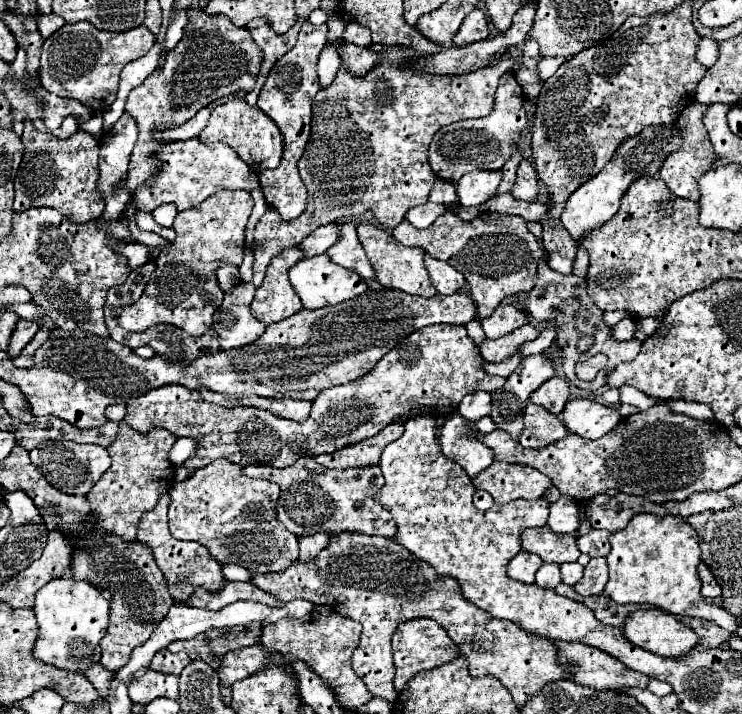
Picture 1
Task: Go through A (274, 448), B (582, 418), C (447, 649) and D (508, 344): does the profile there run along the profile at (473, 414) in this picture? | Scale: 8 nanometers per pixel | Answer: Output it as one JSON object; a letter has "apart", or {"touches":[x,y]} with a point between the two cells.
{"A":{"touches":[469,394]},"B":"apart","C":"apart","D":"apart"}

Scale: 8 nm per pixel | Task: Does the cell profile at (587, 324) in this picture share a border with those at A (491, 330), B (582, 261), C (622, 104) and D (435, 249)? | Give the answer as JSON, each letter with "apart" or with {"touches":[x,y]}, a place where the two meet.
{"A":{"touches":[524,311]},"B":{"touches":[578,275]},"C":{"touches":[556,270]},"D":{"touches":[535,278]}}

